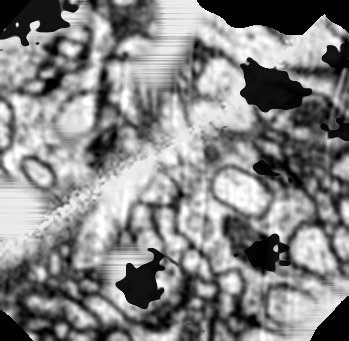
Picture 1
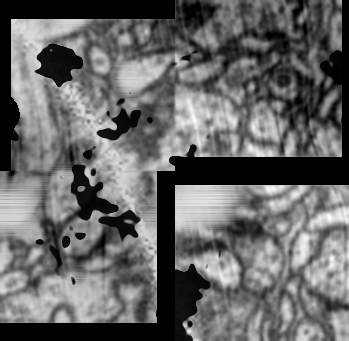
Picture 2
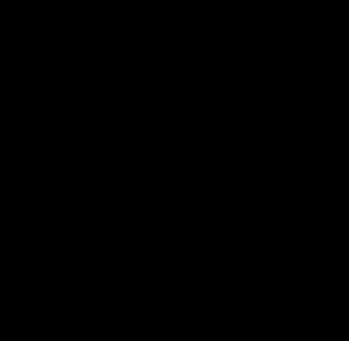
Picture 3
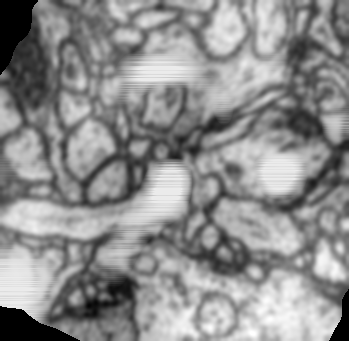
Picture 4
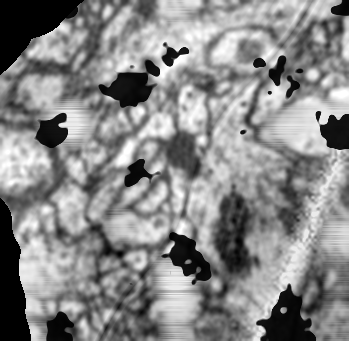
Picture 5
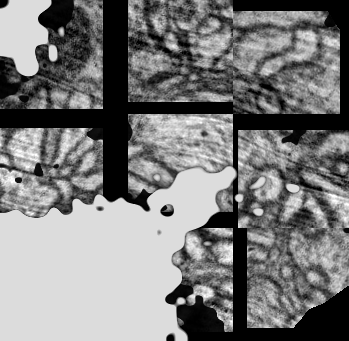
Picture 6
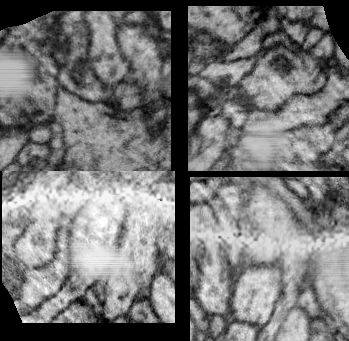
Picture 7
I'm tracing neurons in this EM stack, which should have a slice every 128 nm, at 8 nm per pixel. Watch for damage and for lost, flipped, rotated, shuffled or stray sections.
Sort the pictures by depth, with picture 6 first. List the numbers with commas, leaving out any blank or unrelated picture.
6, 2, 5, 1, 4, 7

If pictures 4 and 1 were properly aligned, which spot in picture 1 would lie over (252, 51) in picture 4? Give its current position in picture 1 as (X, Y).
(268, 278)

